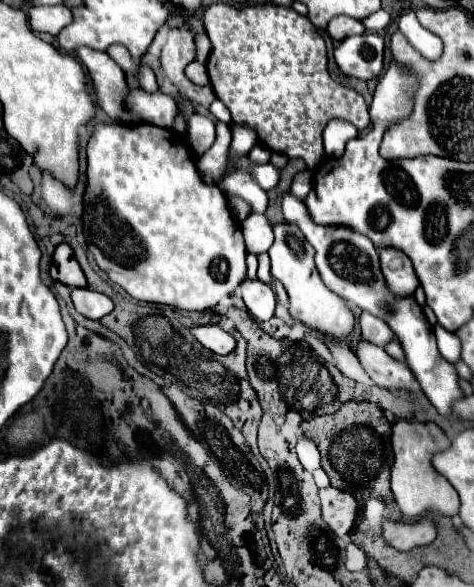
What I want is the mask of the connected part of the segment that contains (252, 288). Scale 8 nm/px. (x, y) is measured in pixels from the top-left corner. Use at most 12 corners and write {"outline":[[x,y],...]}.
{"outline":[[259,279],[241,283],[241,297],[257,321],[275,315],[275,293]]}

